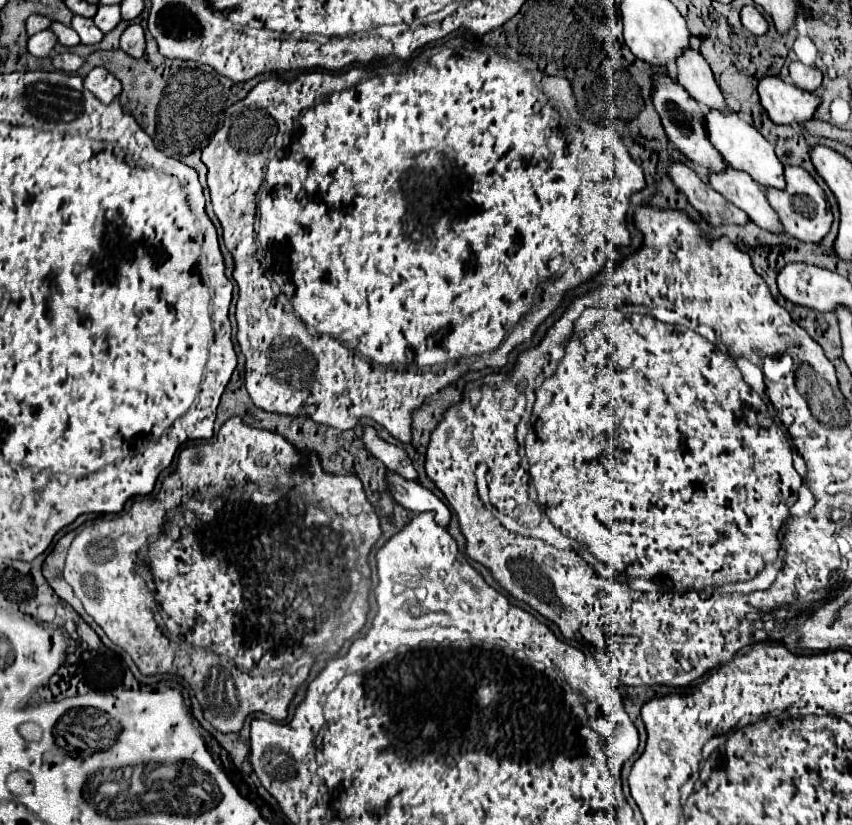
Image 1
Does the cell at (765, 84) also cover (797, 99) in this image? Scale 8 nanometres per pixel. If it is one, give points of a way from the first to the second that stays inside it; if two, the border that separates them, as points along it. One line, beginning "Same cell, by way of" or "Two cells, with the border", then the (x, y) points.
Same cell, by way of (782, 89)

